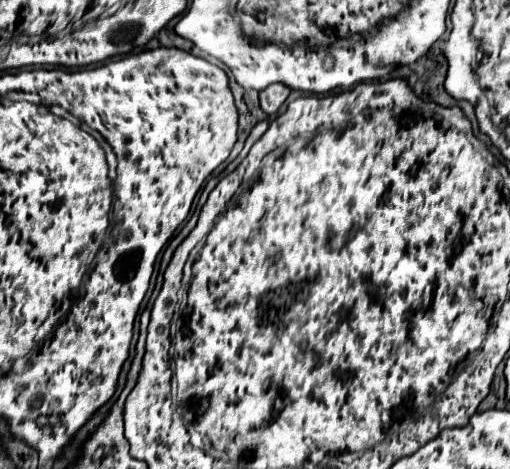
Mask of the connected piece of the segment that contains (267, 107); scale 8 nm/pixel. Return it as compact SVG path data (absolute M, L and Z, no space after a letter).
M272 84L264 92L260 92L260 108L266 114L276 114L278 108L288 98L288 94L290 94L288 86L284 86L284 84Z

